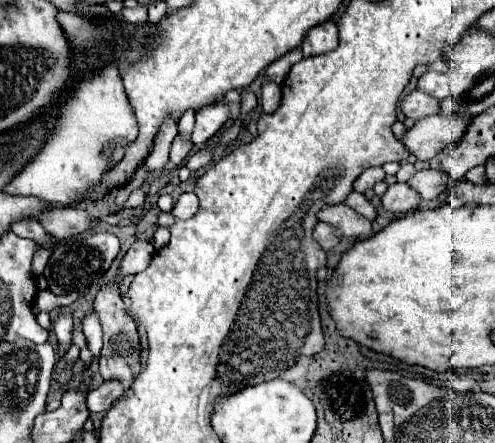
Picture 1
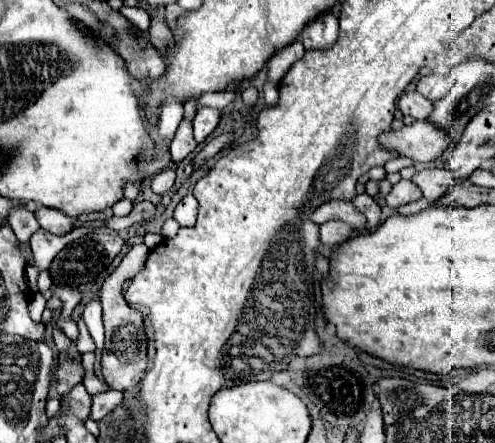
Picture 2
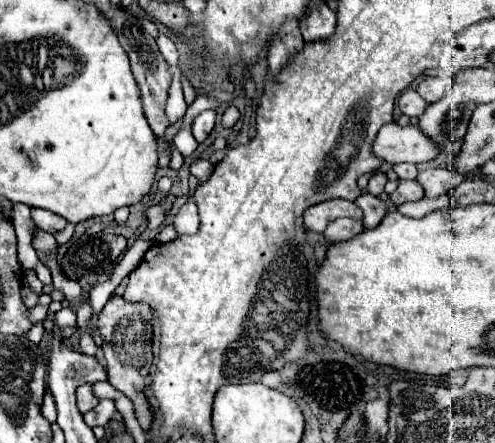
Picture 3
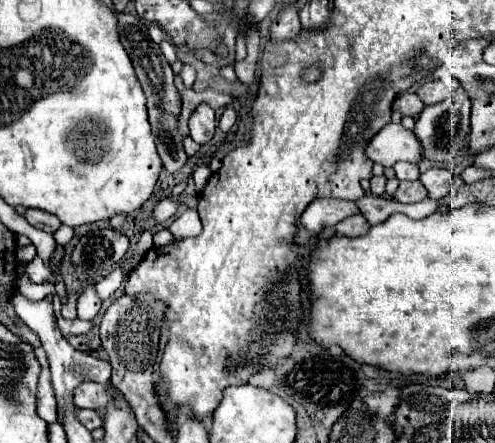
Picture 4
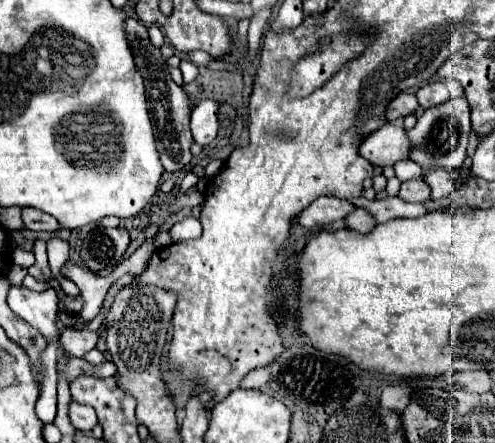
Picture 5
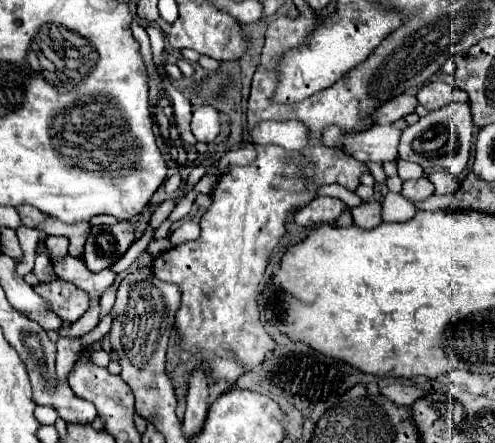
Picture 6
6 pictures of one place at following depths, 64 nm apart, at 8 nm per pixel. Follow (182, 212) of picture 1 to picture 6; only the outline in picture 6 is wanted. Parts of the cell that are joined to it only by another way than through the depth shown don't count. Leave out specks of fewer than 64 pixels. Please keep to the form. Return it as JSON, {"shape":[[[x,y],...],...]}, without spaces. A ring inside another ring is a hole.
{"shape":[[[190,220],[190,222],[184,222],[180,228],[176,228],[176,230],[170,234],[169,240],[172,246],[178,246],[178,244],[188,242],[188,240],[194,240],[194,238],[198,238],[198,236],[200,236],[200,226]]]}

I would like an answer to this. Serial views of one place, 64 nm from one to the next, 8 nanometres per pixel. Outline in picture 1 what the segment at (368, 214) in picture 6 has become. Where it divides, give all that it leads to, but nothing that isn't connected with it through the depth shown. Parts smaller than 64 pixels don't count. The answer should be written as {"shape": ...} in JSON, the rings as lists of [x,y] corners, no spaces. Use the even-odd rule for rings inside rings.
{"shape":[[[318,222],[318,224],[316,224],[316,230],[314,230],[314,238],[316,238],[316,242],[318,242],[324,250],[330,250],[330,248],[334,248],[334,246],[342,240],[342,232],[336,230],[332,224]]]}

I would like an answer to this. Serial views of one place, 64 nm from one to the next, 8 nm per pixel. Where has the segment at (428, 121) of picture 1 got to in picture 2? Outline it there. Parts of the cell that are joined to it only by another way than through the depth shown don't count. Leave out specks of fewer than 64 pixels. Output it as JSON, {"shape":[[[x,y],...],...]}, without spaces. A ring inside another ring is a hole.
{"shape":[[[418,120],[400,130],[386,130],[378,140],[380,146],[388,148],[392,154],[406,156],[414,162],[432,162],[448,148],[450,136],[448,132],[440,132],[436,126]]]}

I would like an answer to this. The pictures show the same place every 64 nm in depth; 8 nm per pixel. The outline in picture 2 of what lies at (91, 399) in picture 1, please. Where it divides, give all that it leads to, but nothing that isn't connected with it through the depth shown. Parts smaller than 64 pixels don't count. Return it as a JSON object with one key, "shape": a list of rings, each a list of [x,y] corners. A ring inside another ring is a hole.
{"shape":[[[108,390],[104,394],[96,394],[94,402],[92,402],[92,412],[90,412],[90,420],[100,422],[104,420],[108,414],[112,414],[112,410],[122,402],[122,394],[118,390]]]}

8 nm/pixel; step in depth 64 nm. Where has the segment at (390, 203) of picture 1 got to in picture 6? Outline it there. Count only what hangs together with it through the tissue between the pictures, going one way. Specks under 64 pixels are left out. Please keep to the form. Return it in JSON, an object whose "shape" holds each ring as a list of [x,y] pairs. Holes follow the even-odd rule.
{"shape":[[[426,176],[418,178],[418,180],[408,180],[408,182],[404,182],[404,188],[402,188],[402,196],[412,202],[426,200],[432,194],[434,194],[434,186]]]}

